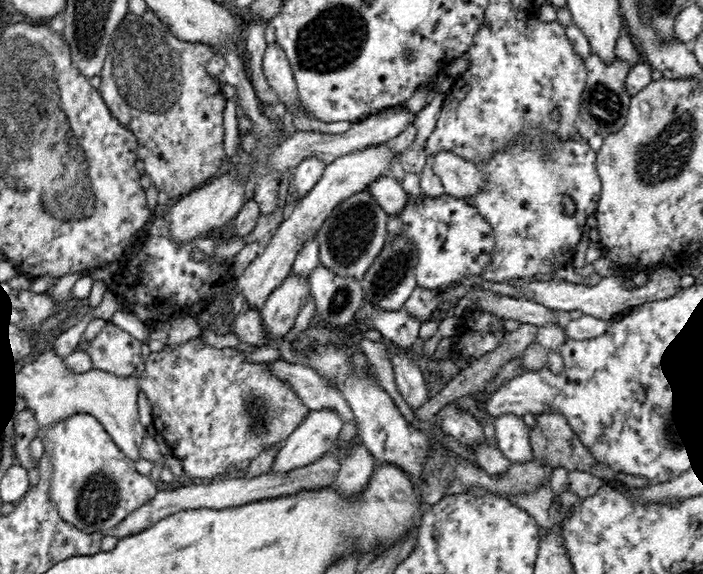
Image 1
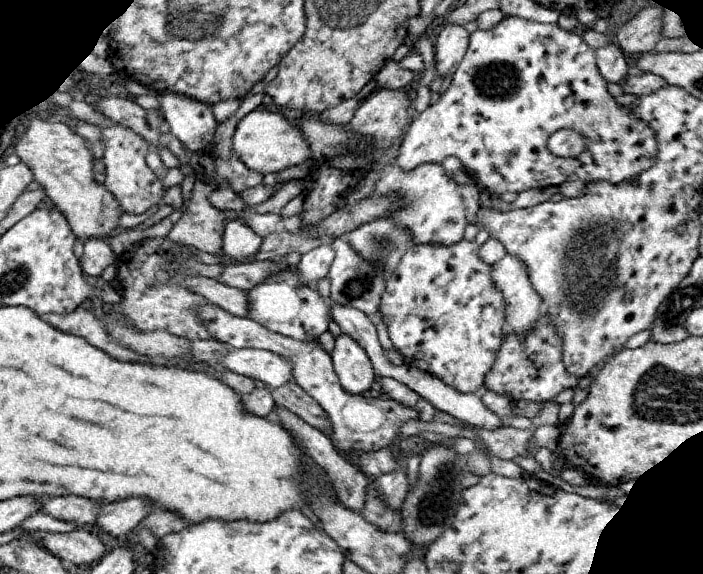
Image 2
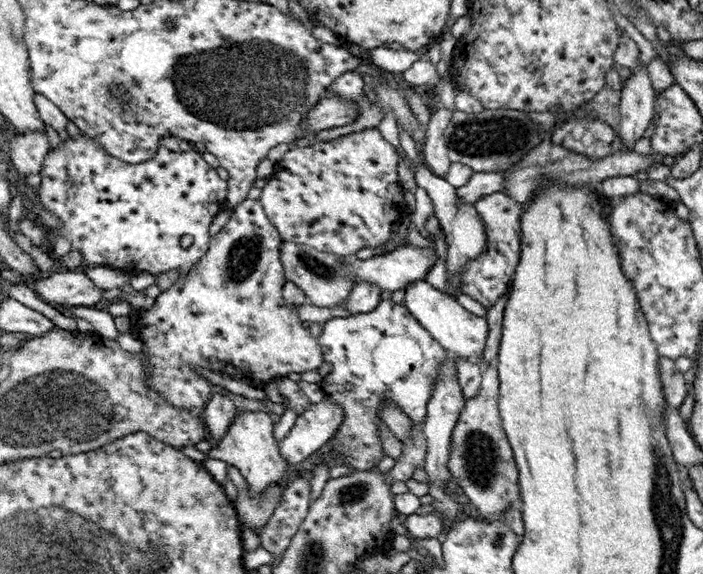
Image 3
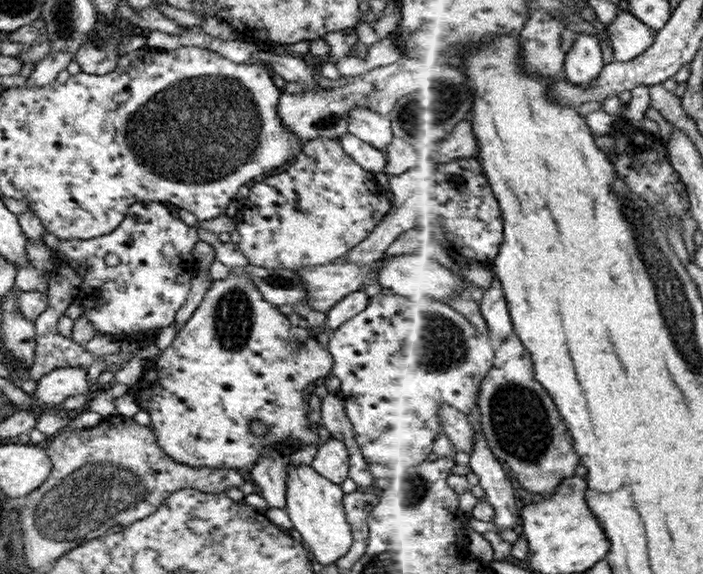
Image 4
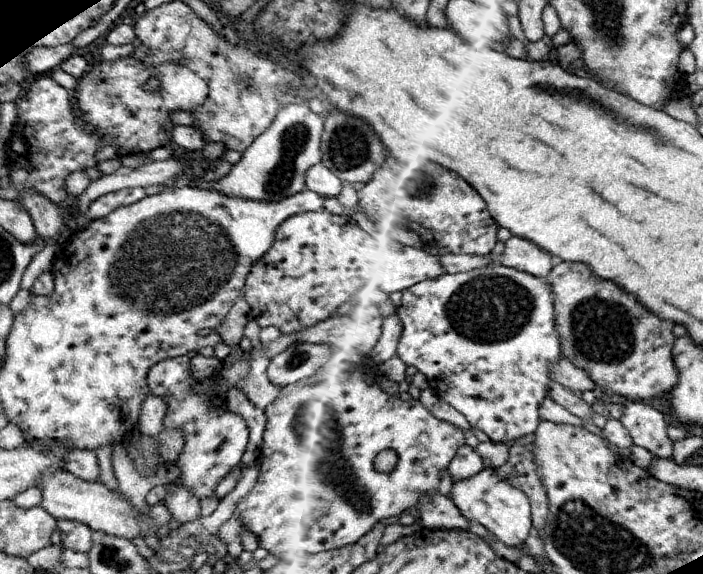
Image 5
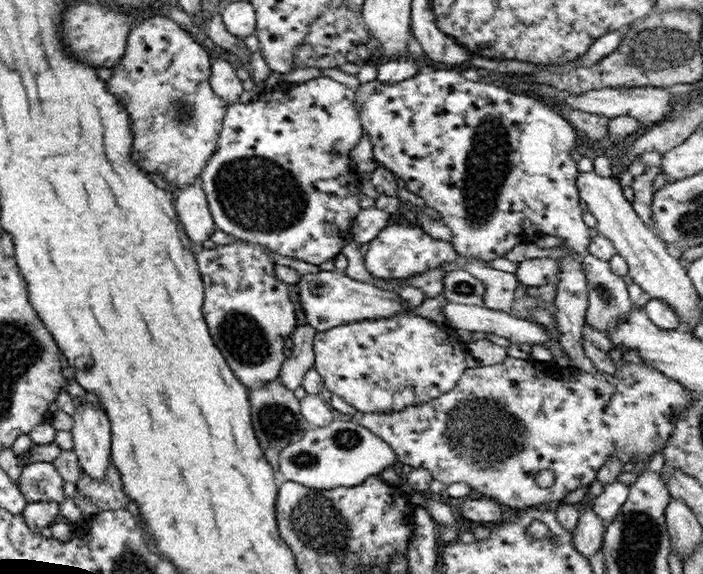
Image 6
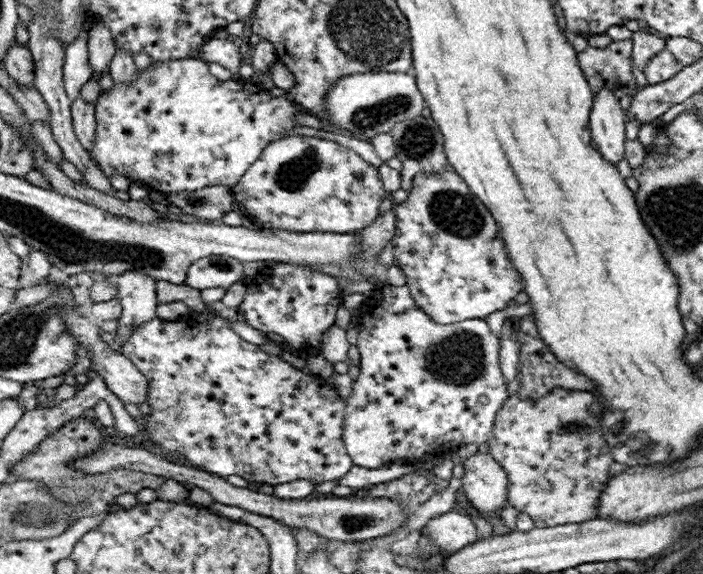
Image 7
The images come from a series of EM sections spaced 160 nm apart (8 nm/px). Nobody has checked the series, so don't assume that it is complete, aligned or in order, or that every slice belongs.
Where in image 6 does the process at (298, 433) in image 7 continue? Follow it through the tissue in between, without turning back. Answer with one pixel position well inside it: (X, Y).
(495, 165)

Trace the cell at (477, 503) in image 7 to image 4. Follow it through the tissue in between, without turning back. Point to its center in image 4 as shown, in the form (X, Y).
(456, 425)

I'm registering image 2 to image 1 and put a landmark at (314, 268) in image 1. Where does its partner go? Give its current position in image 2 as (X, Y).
(334, 258)

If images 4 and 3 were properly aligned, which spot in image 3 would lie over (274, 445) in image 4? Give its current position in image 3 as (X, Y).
(234, 412)

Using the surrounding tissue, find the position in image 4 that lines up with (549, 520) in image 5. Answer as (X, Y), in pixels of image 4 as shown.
(362, 563)

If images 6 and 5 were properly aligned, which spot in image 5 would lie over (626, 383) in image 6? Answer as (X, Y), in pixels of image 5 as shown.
(86, 389)

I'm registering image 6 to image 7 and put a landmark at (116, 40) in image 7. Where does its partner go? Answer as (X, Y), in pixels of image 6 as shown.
(578, 521)

